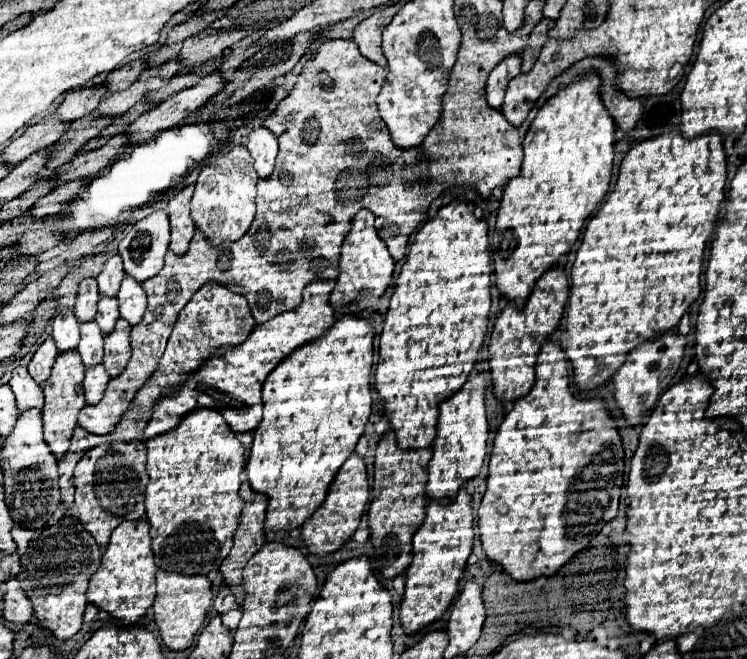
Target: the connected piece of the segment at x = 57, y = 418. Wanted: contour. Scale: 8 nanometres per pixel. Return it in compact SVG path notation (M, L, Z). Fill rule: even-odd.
M61 352L53 364L53 372L49 380L43 384L45 394L45 406L43 406L43 430L45 430L45 442L49 444L51 452L61 458L69 450L69 440L73 434L73 428L77 424L77 412L85 406L83 398L83 376L85 366L81 356L77 352Z

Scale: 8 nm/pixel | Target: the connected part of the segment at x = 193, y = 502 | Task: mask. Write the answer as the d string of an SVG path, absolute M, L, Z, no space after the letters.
M195 408L179 420L177 428L153 436L145 444L149 474L145 514L151 522L151 548L157 566L183 574L209 574L211 570L217 570L233 546L233 534L239 528L241 510L245 506L245 500L239 496L241 470L245 466L243 444L225 424L221 412L217 412L215 408Z

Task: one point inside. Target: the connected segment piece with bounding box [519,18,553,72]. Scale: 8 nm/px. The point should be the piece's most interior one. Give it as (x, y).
(538, 35)

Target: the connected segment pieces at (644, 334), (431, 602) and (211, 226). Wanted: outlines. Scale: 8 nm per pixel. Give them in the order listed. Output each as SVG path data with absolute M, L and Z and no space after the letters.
M671 128L665 134L647 138L639 144L635 144L623 158L621 168L619 168L619 176L615 182L615 188L609 192L607 200L601 204L599 212L595 212L589 220L587 220L587 228L581 240L581 246L577 250L573 268L571 268L571 294L569 294L569 312L567 312L567 348L565 354L573 364L573 378L575 384L581 390L587 388L595 388L599 384L605 384L625 360L625 354L629 350L633 350L637 344L641 344L643 340L655 338L659 334L663 334L665 330L673 328L679 324L681 316L689 310L691 302L697 300L699 292L701 292L701 268L703 268L703 254L707 248L707 242L713 236L713 228L719 216L721 206L727 202L725 198L725 180L727 180L727 164L725 164L725 150L723 150L723 140L719 134L705 134L705 136L697 136L693 140L685 140L681 138L681 132L677 128Z
M461 488L453 500L429 500L425 522L413 536L413 562L405 572L407 582L399 608L401 624L407 634L439 620L449 608L457 594L461 572L471 554L473 536L473 508L467 488Z
M235 144L229 152L221 154L209 166L203 166L195 182L191 198L191 216L197 228L217 246L223 240L233 242L241 238L255 216L255 182L257 172L253 170L253 158L243 144Z

